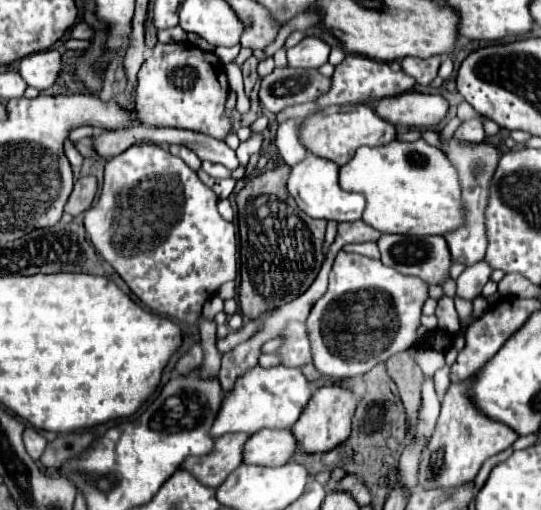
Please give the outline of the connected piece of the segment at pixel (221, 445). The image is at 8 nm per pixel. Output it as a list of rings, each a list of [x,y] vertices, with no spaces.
[[[231,433],[215,439],[213,449],[203,457],[187,457],[179,469],[191,473],[205,487],[219,487],[227,475],[241,465],[241,447],[245,443],[243,433]]]

